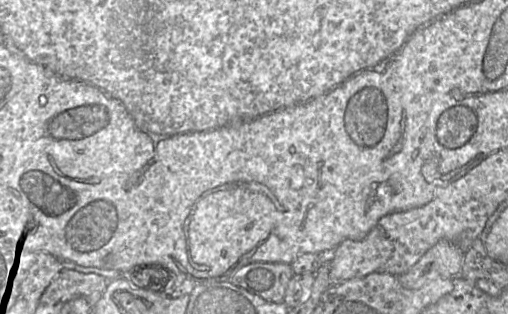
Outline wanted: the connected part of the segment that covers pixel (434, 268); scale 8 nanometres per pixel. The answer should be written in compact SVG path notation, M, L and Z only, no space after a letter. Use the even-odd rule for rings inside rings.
M440 240L409 270L397 276L398 281L406 289L417 289L425 282L439 277L455 278L462 269L463 256L464 252L457 244Z

